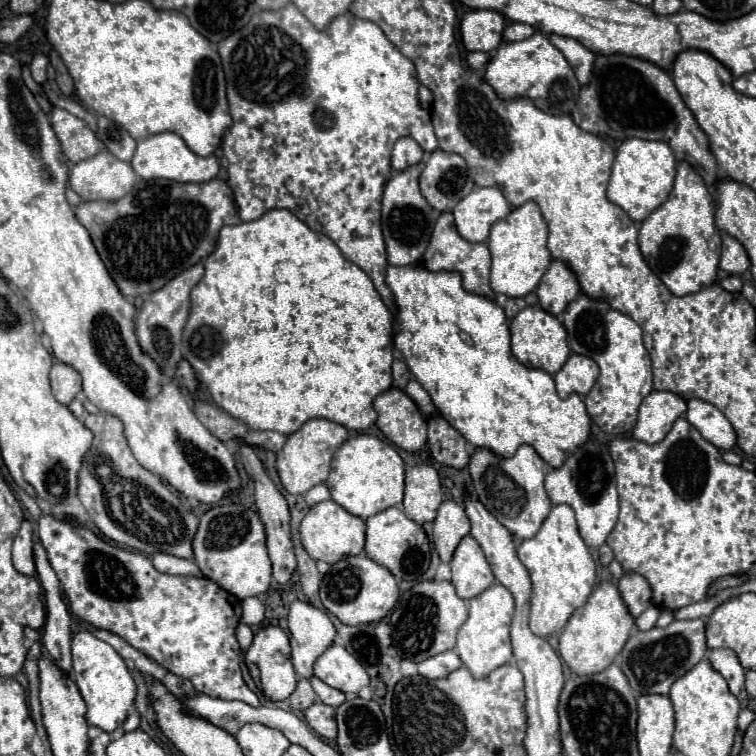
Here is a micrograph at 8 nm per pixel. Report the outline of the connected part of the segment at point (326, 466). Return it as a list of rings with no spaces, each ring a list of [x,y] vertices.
[[[324,418],[308,420],[300,430],[288,436],[284,448],[278,452],[276,470],[278,470],[282,486],[290,494],[306,494],[312,486],[322,484],[328,478],[332,454],[342,446],[346,438],[348,438],[348,430],[342,424],[330,422]]]

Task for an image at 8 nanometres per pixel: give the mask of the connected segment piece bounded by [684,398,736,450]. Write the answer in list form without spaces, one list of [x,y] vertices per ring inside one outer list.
[[[692,398],[688,402],[686,420],[700,430],[700,434],[710,440],[718,450],[732,450],[736,444],[736,432],[726,416],[710,402]]]

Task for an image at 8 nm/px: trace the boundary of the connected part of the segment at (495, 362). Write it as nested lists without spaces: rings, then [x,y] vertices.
[[[416,264],[416,266],[388,265],[385,281],[388,284],[388,288],[392,290],[392,294],[394,294],[394,304],[398,308],[396,322],[394,322],[394,346],[396,346],[396,350],[402,352],[408,368],[418,378],[422,388],[430,394],[430,398],[436,404],[436,408],[440,410],[442,418],[446,418],[448,424],[452,428],[456,428],[472,446],[476,446],[476,448],[490,448],[492,452],[498,452],[500,456],[512,456],[518,450],[520,444],[530,444],[554,468],[554,464],[562,464],[562,460],[566,460],[566,456],[570,452],[574,452],[574,448],[578,448],[578,444],[582,444],[582,440],[588,440],[588,436],[590,436],[590,418],[588,418],[588,412],[586,412],[586,406],[584,406],[582,398],[578,394],[570,394],[568,398],[560,398],[556,394],[556,388],[554,388],[554,378],[548,372],[544,372],[540,368],[528,368],[528,366],[520,364],[512,356],[512,352],[510,352],[510,330],[508,330],[506,314],[504,314],[504,310],[494,300],[490,300],[486,296],[480,296],[480,294],[474,294],[474,292],[466,292],[462,288],[462,276],[458,272],[446,272],[446,270],[430,272],[422,264]]]

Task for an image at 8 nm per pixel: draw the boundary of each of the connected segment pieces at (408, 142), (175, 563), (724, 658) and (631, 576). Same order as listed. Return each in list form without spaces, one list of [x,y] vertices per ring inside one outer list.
[[[410,136],[398,138],[394,144],[394,150],[392,150],[392,168],[396,172],[400,172],[408,166],[418,164],[422,160],[422,156],[424,156],[424,152],[414,138],[410,138]]]
[[[154,554],[152,556],[152,564],[158,572],[164,572],[164,574],[178,574],[178,576],[202,576],[200,568],[192,562],[192,560],[184,560],[184,558],[178,558],[178,556],[170,556],[170,554]]]
[[[730,648],[710,650],[708,660],[710,660],[712,668],[718,670],[728,680],[730,692],[738,696],[740,690],[744,688],[744,674],[746,674],[746,670],[740,666],[738,656],[734,654],[734,650],[730,650]]]
[[[626,572],[618,580],[618,588],[632,616],[640,616],[652,604],[652,588],[648,580],[636,572]]]

